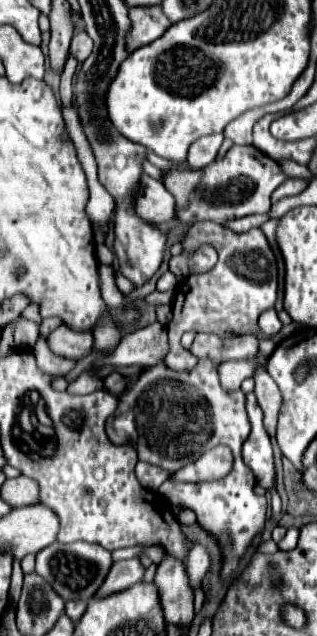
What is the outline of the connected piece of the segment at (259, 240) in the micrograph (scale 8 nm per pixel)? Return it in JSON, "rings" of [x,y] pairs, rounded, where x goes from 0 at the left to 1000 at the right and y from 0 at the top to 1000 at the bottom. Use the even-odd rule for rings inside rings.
{"rings":[[[618,349],[580,377],[580,396],[631,384],[669,384],[688,396],[688,415],[644,431],[599,434],[562,453],[549,469],[549,500],[530,509],[536,557],[517,572],[549,585],[599,585],[621,571],[599,571],[599,553],[568,544],[568,531],[593,519],[669,522],[688,528],[814,525],[814,497],[864,484],[877,465],[877,415],[864,396],[820,358],[751,368],[681,349]]]}

